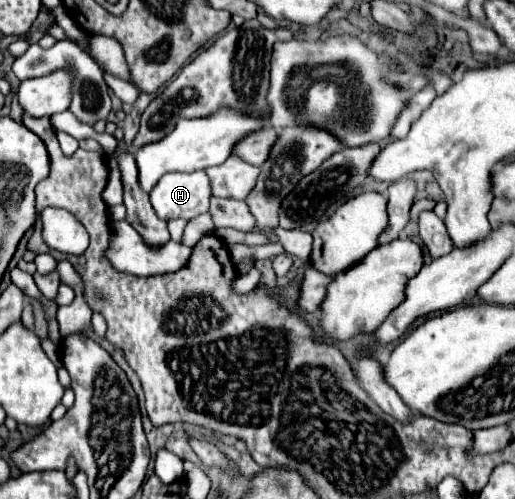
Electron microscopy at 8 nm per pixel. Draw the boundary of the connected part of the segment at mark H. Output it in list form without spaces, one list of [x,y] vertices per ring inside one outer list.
[[[204,171],[166,173],[150,193],[150,203],[156,215],[164,221],[194,219],[208,211],[210,181]]]

